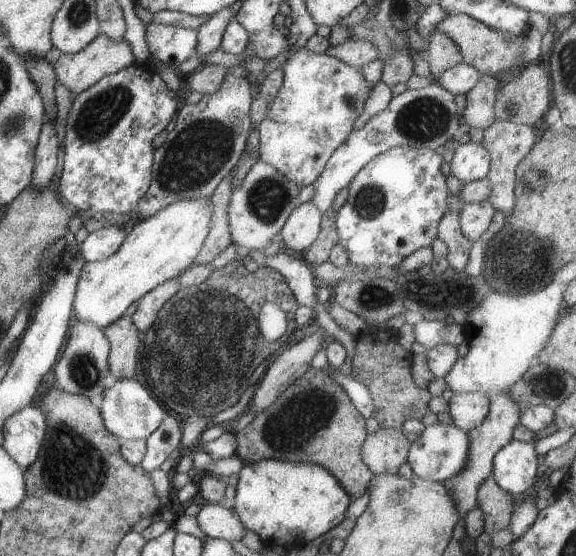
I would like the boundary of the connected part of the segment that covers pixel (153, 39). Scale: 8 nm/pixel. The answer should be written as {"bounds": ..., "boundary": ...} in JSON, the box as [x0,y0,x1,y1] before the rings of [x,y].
{"bounds":[144,23,197,67],"boundary":[[[148,23],[144,28],[144,39],[148,55],[168,66],[178,67],[188,57],[194,55],[197,28],[180,28],[164,24]]]}

